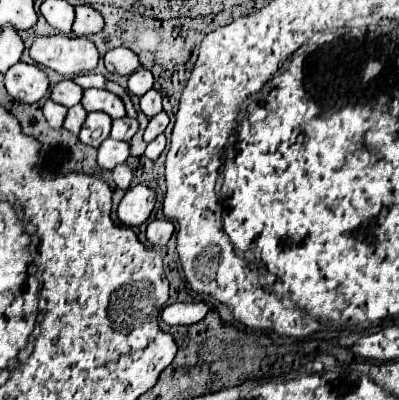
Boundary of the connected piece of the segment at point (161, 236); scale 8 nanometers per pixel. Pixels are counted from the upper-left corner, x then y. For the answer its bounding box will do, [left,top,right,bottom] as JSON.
[147,220,173,246]

